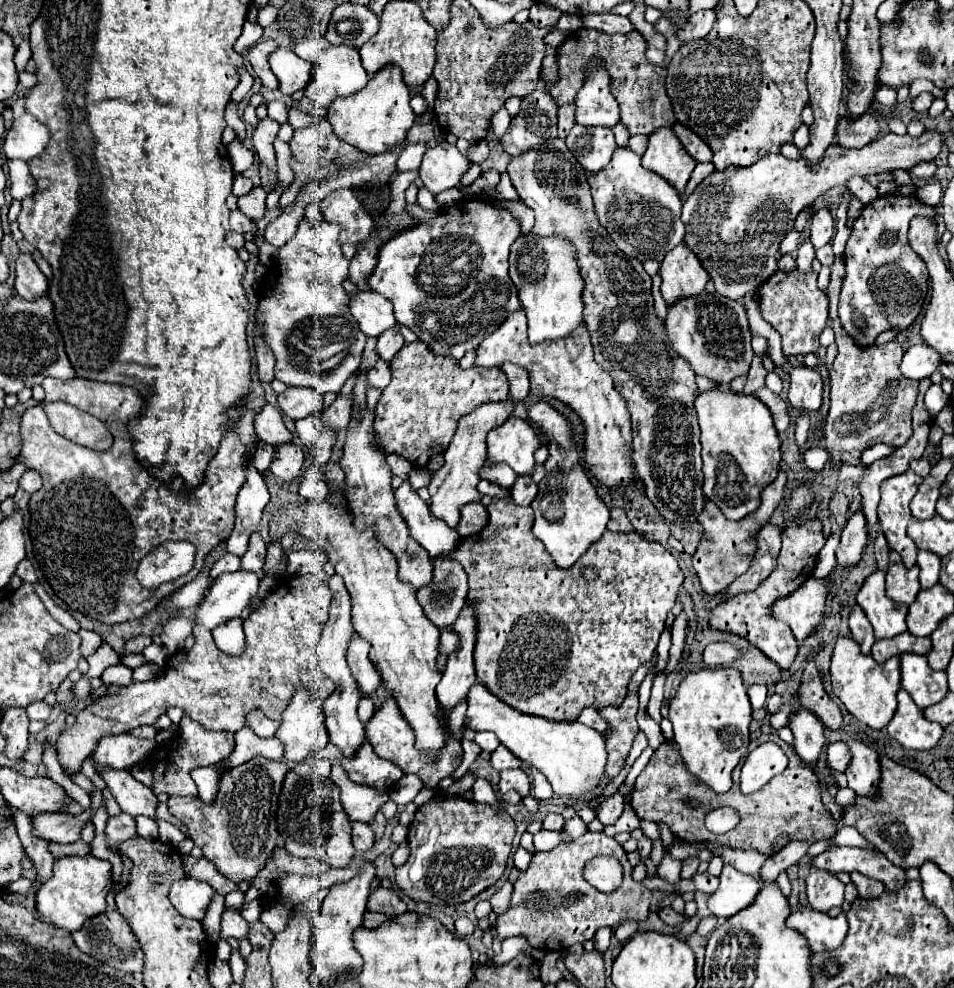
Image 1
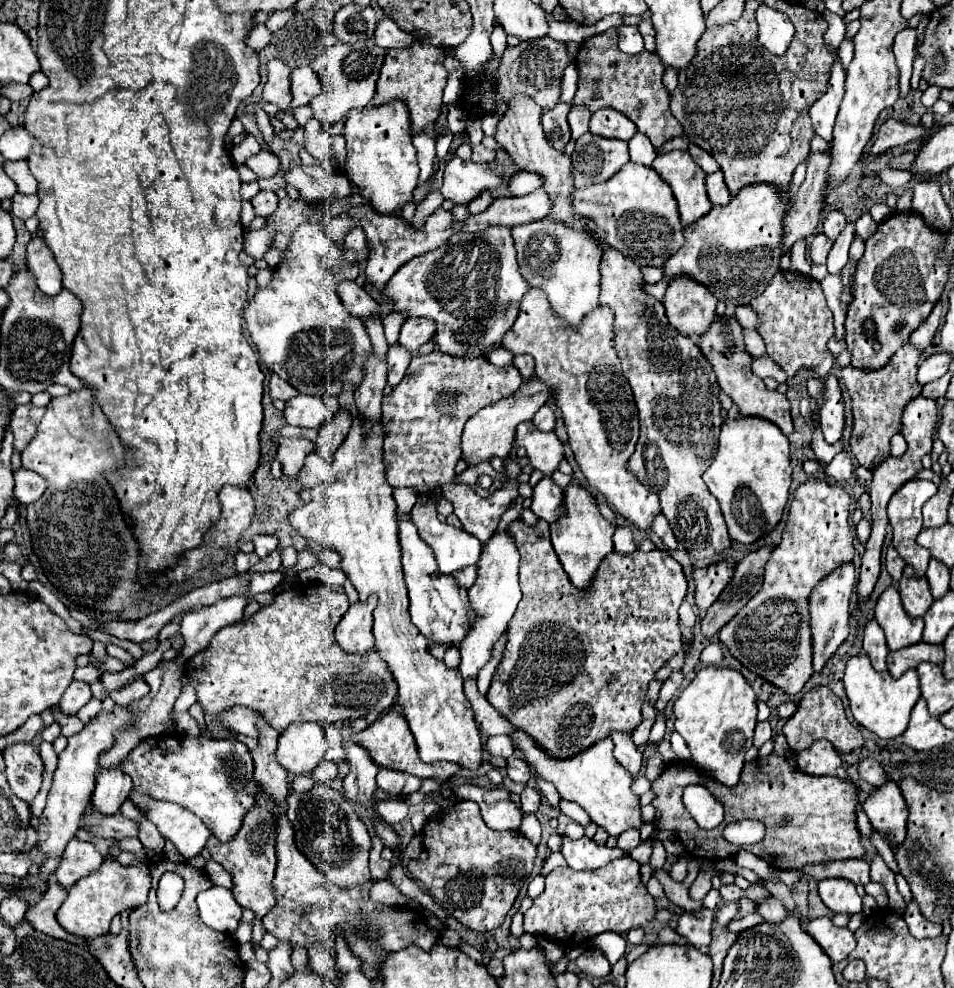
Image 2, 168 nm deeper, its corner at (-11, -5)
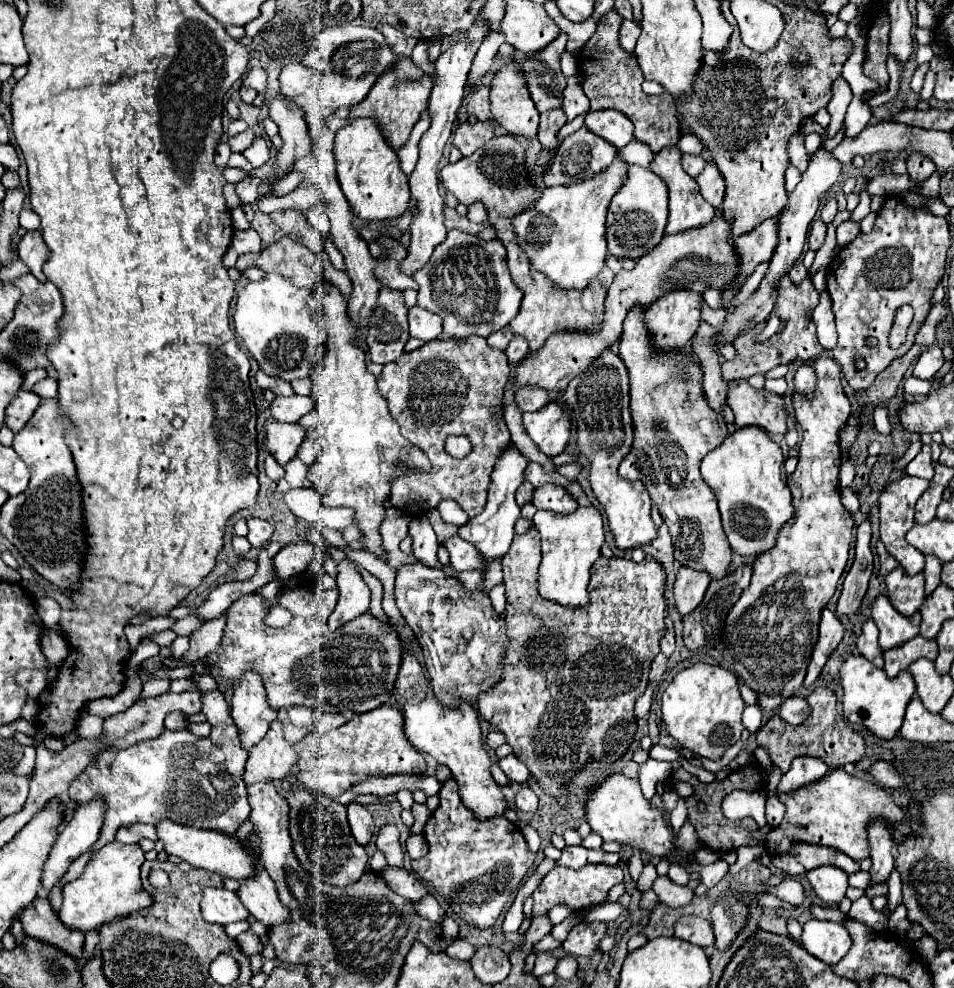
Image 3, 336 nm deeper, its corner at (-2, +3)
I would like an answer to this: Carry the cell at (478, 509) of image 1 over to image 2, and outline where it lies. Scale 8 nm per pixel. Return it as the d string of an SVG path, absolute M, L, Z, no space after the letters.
M433 350L431 354L425 354L425 356L413 356L405 378L383 400L383 416L381 418L383 418L383 426L387 428L387 438L383 444L383 462L385 462L389 486L391 488L413 488L415 494L427 494L427 492L433 492L435 488L441 488L439 494L453 504L455 516L461 520L463 530L469 532L471 536L475 536L477 540L487 542L489 536L493 536L493 532L497 530L497 524L499 524L503 512L519 496L517 478L521 474L521 466L511 456L505 458L503 460L503 476L507 478L507 484L501 486L499 490L495 490L487 498L477 496L471 486L456 481L455 466L461 458L461 432L463 432L465 420L475 416L487 404L493 404L493 402L499 402L501 398L511 396L519 386L521 386L521 374L517 372L517 368L513 364L499 368L499 366L493 366L485 356L453 358L453 356L437 352L437 350Z

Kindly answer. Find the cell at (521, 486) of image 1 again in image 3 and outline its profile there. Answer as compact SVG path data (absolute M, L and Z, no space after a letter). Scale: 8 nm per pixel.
M544 484L534 490L534 500L532 504L538 510L552 510L552 512L574 512L578 508L578 502L568 496L568 492L562 486L556 484Z

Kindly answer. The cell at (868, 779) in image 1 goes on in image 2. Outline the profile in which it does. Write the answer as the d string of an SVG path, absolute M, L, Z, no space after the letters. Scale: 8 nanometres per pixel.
M887 782L871 792L863 802L863 810L869 816L873 830L877 830L893 848L903 844L909 812L895 782Z

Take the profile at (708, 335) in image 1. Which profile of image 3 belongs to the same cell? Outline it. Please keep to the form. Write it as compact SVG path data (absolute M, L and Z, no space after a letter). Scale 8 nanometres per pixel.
M740 380L738 384L728 382L726 402L734 412L736 426L764 426L766 432L770 432L770 434L786 434L786 404L778 394L766 392L766 390L756 390L748 384L748 380Z

